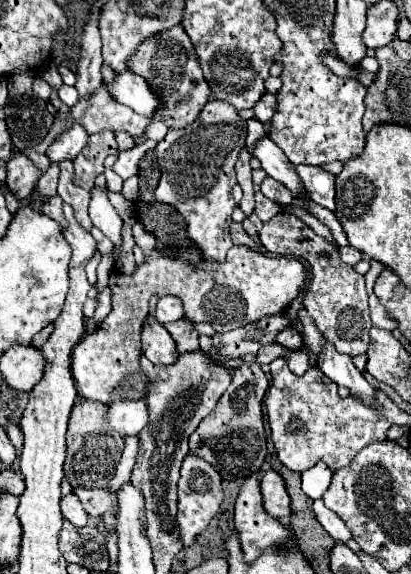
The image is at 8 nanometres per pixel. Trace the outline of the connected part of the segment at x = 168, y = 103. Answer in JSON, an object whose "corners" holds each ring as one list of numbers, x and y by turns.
{"corners":[[176,25,144,41,144,45,140,45,140,53,132,57,132,71,142,75,164,97,164,113,160,113,160,117,154,117,154,119,164,119,168,127,180,129,192,123,198,117,200,109,210,99,210,87,202,75,200,61,182,25]]}

